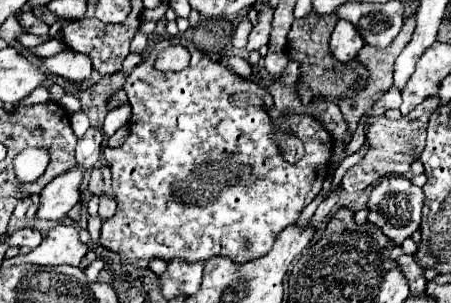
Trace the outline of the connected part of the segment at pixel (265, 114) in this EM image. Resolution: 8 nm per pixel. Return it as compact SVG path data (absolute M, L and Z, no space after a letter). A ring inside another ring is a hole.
M171 37L157 43L149 59L141 61L131 71L125 85L129 83L129 105L133 107L129 137L121 147L107 147L103 151L113 173L111 187L117 199L117 211L111 219L103 221L101 245L127 259L161 257L169 261L181 257L189 263L203 261L213 255L227 255L239 263L245 263L267 255L277 235L287 225L297 223L303 207L309 205L321 191L321 183L327 177L327 161L331 157L333 137L313 117L291 115L285 119L285 127L303 143L307 143L307 155L297 163L285 161L281 147L275 143L275 125L269 115L269 105L251 105L247 109L231 105L231 95L239 91L257 91L257 85L223 63L213 63L185 37ZM167 45L185 45L191 51L191 63L187 69L177 73L163 73L155 69L153 63L157 53ZM167 103L171 111L171 125L167 123Z

